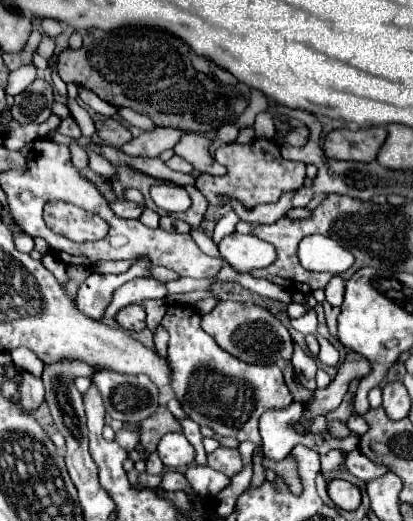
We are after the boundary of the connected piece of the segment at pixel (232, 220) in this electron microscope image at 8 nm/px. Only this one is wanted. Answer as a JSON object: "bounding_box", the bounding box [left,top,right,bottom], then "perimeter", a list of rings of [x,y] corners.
{"bounding_box":[213,210,239,244],"perimeter":[[[231,210],[229,214],[225,214],[225,216],[217,222],[217,226],[215,226],[215,230],[213,230],[213,242],[215,242],[215,244],[219,244],[223,236],[233,234],[233,232],[235,232],[235,224],[237,224],[237,222],[239,222],[239,220],[237,220],[237,214],[235,214],[233,210]]]}

